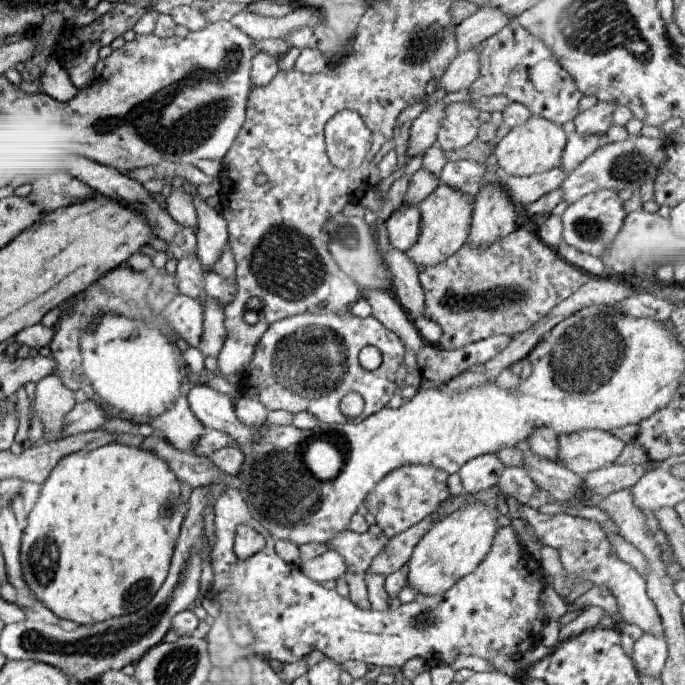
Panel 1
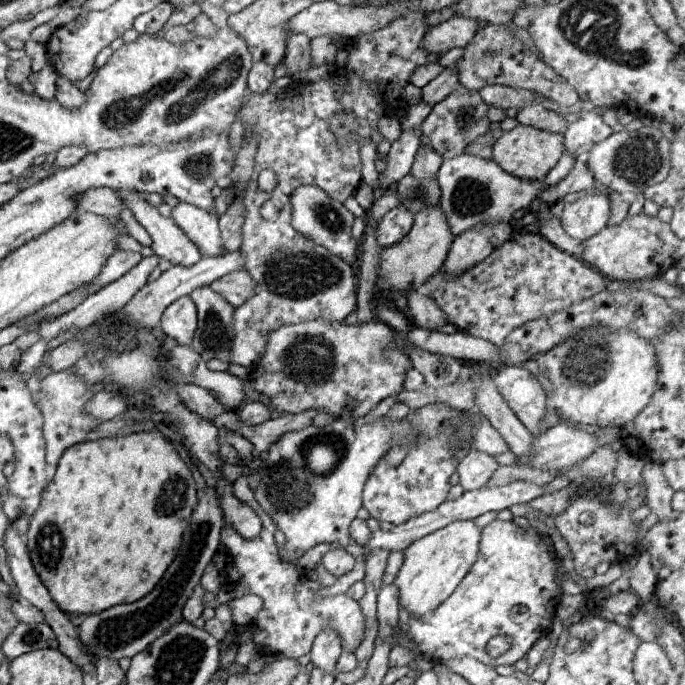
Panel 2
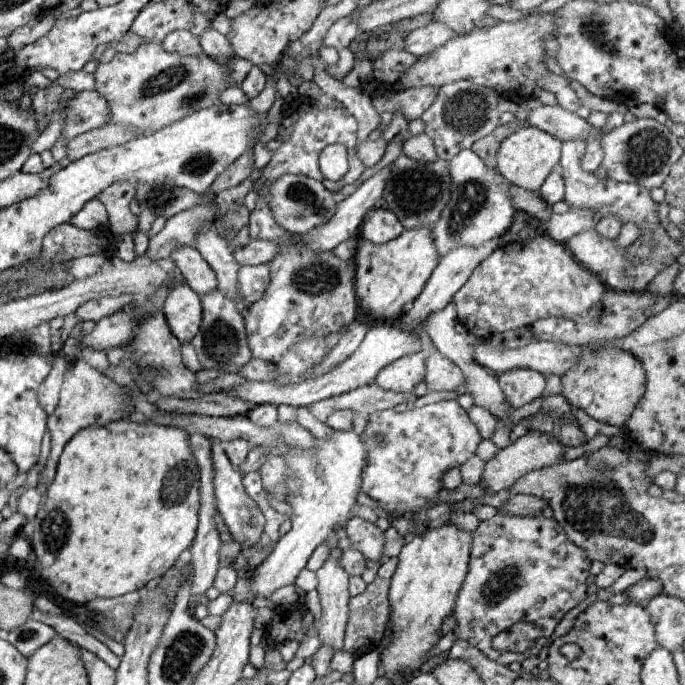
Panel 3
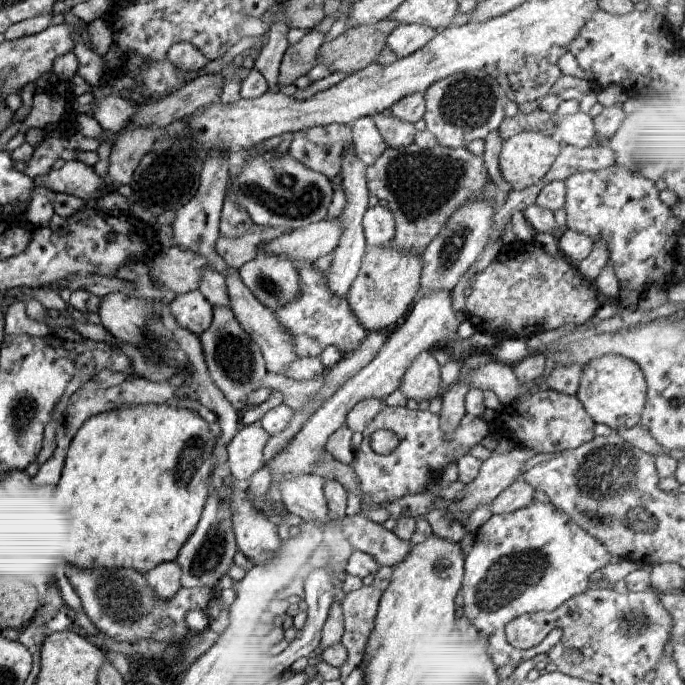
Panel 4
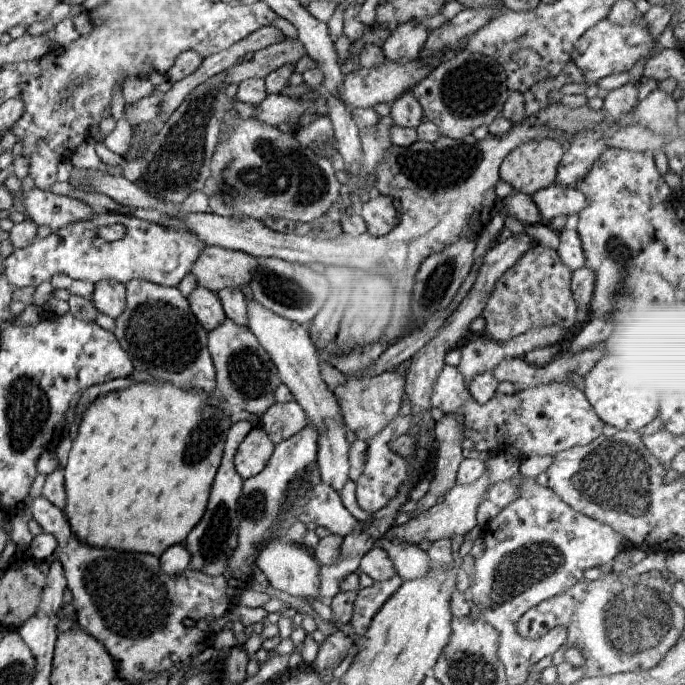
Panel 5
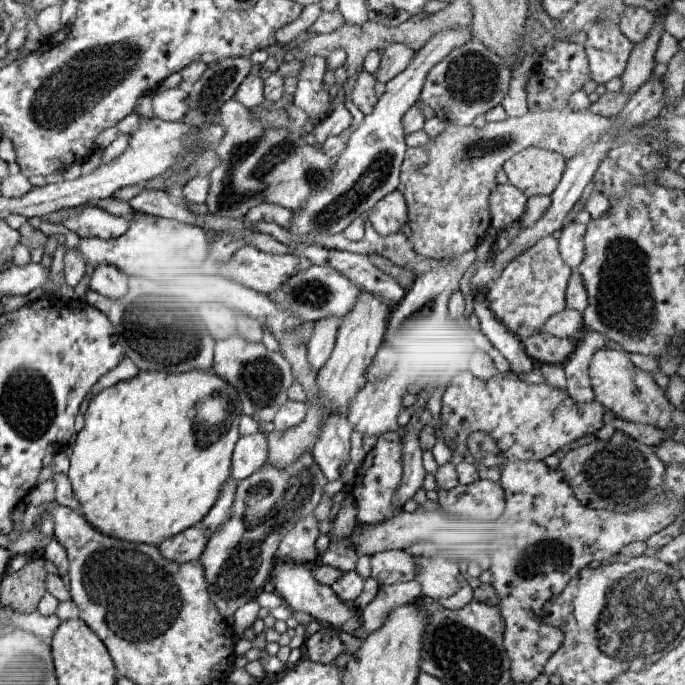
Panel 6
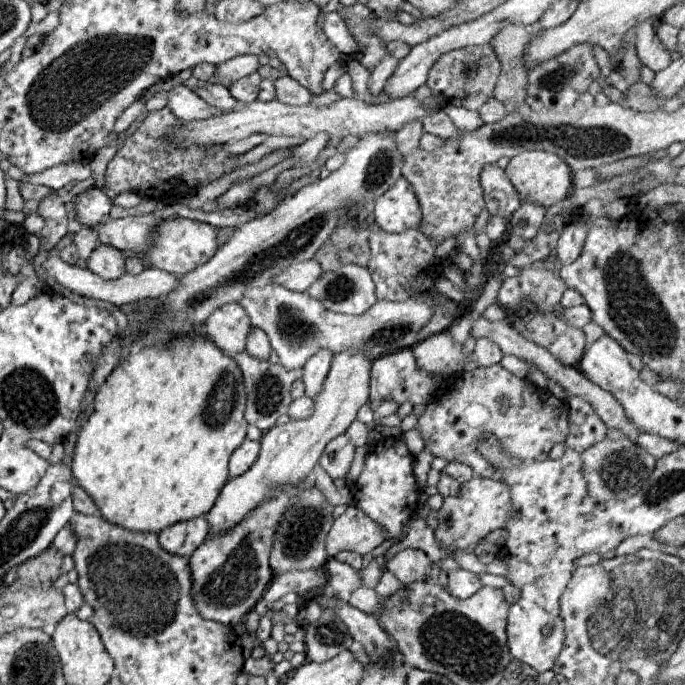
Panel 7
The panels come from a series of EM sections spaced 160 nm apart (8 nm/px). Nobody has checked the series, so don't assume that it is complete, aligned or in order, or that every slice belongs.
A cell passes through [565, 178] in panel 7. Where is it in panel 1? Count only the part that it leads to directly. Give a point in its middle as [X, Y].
[537, 146]

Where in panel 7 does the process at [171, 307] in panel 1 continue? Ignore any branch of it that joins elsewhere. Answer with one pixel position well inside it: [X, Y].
[228, 328]

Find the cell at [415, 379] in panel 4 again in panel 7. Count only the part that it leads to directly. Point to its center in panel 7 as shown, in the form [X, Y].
[471, 404]

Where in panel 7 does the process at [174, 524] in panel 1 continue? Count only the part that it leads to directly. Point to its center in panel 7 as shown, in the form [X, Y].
[156, 452]

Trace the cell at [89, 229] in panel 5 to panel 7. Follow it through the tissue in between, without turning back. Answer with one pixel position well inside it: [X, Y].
[179, 246]

